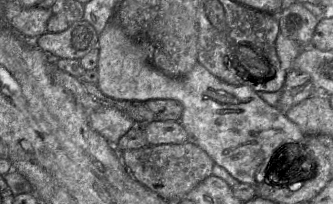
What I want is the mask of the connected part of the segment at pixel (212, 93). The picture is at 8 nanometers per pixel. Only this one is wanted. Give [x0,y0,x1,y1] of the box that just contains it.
[97,21,305,186]

